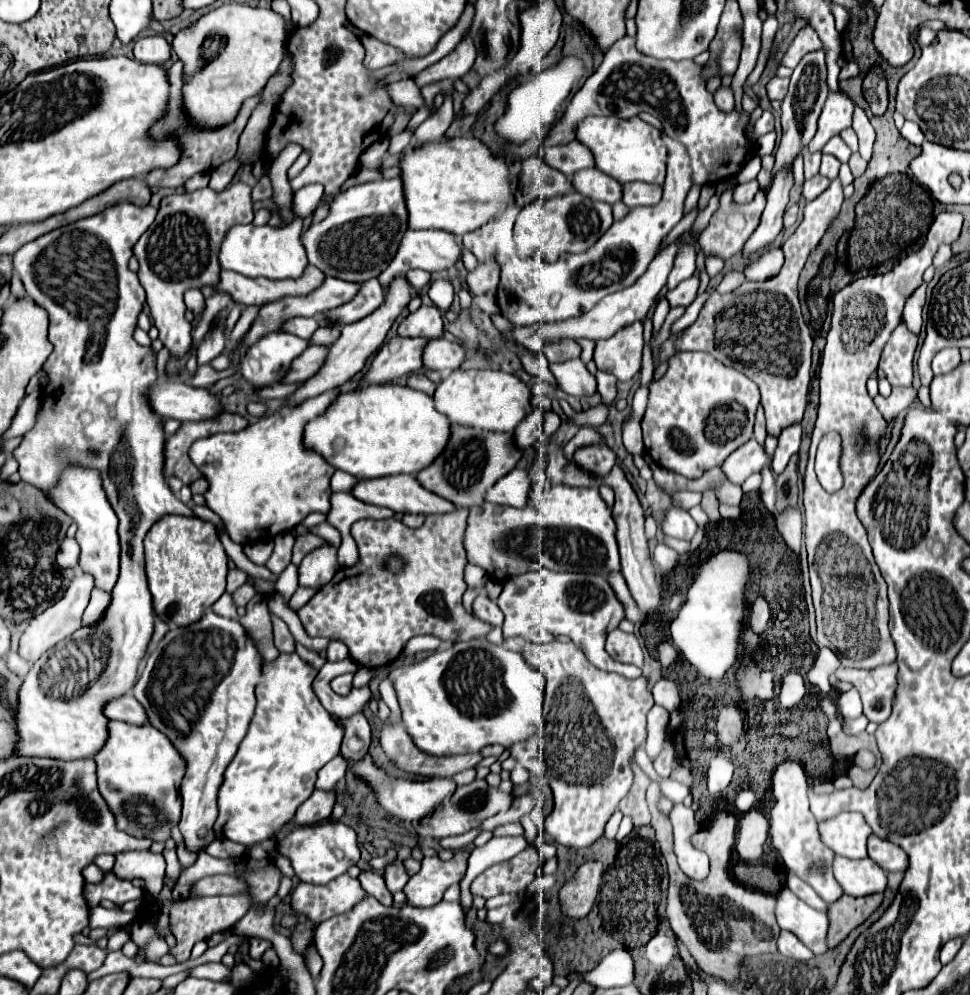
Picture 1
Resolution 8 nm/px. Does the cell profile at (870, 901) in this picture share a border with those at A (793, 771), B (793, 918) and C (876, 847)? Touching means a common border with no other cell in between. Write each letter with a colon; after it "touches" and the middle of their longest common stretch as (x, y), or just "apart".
A: touches (835, 900)
B: touches (827, 930)
C: apart

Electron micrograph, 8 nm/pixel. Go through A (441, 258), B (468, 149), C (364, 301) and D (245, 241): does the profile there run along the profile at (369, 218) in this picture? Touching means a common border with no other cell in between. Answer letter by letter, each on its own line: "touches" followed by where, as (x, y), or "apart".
A: touches (395, 253)
B: touches (404, 201)
C: touches (369, 279)
D: touches (303, 247)

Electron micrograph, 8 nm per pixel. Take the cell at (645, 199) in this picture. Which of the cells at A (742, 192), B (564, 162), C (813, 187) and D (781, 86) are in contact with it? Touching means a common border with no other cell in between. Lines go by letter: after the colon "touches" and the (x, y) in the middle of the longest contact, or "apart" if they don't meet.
A: apart
B: apart
C: apart
D: apart

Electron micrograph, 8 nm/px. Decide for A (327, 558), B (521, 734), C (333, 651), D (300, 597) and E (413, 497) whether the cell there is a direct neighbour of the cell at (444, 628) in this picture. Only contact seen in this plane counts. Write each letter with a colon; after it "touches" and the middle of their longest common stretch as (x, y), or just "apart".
A: touches (330, 581)
B: touches (470, 639)
C: touches (344, 644)
D: touches (307, 602)
E: touches (442, 513)

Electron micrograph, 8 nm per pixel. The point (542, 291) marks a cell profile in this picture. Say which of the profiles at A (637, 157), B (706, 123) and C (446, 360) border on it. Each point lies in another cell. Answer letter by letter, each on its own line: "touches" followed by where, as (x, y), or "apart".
A: touches (666, 156)
B: touches (685, 151)
C: apart

